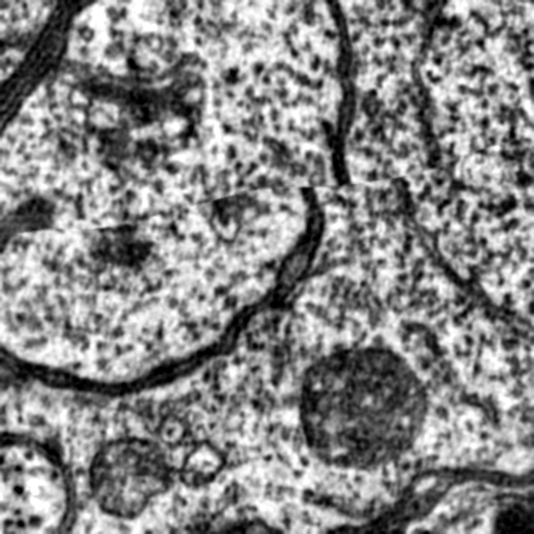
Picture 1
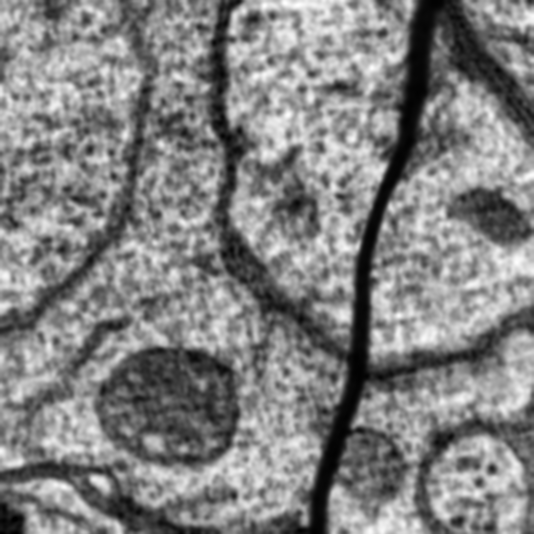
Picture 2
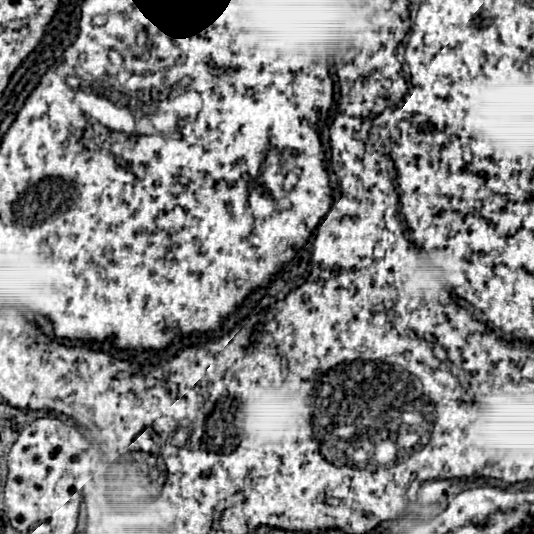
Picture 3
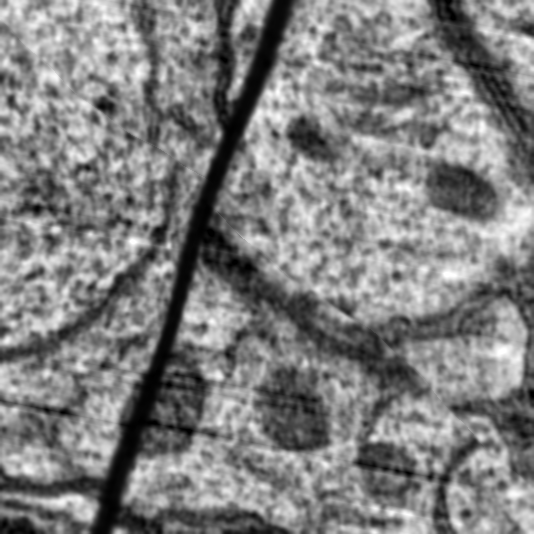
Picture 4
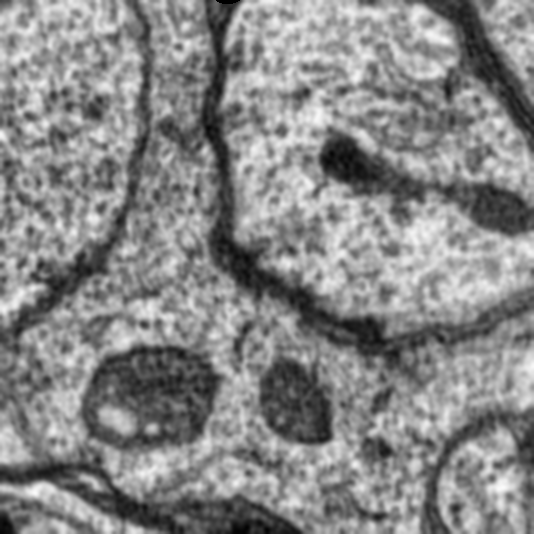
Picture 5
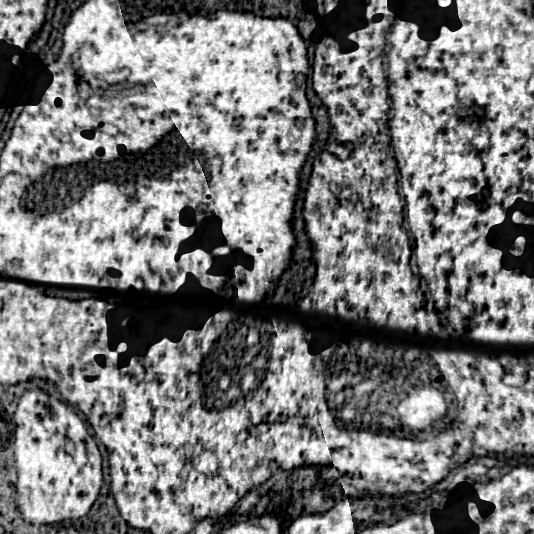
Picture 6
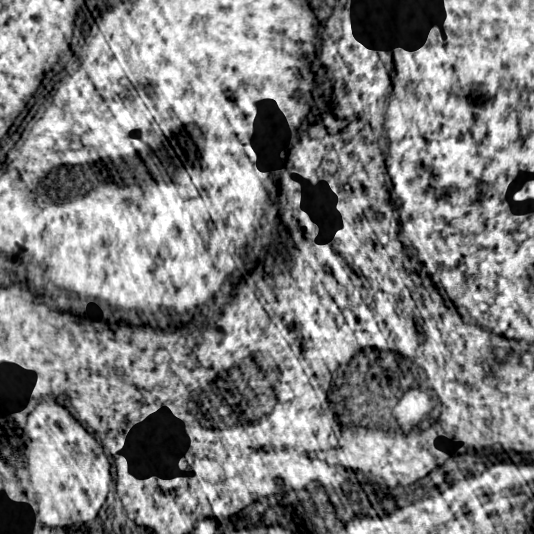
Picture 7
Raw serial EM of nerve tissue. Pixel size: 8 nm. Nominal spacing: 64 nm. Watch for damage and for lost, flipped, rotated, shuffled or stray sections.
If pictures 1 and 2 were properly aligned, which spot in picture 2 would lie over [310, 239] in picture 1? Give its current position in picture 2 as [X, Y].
[224, 240]

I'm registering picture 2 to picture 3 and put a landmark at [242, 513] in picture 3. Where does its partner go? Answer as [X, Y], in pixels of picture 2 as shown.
[302, 505]

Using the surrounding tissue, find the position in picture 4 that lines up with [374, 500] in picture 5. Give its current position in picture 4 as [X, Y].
[374, 505]

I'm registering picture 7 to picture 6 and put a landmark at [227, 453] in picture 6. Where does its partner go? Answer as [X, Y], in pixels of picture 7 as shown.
[230, 465]

